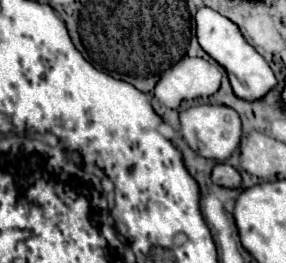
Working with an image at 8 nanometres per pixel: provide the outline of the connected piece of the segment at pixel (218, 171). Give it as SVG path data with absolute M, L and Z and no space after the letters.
M216 164L212 170L212 182L224 188L238 188L242 184L242 176L230 164Z

